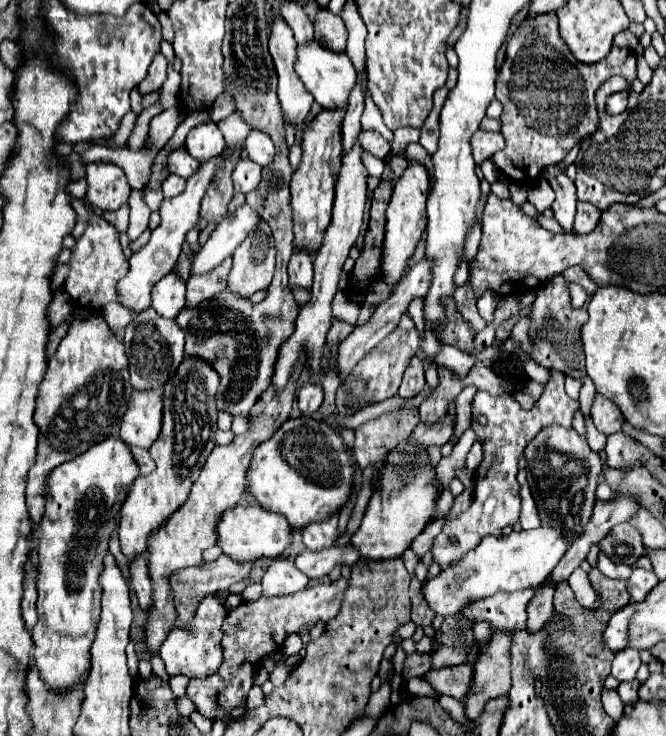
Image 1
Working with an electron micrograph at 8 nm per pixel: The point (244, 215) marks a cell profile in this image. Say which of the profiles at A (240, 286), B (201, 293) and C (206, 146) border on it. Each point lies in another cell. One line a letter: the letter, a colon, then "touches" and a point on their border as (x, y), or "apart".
A: touches (245, 237)
B: touches (213, 268)
C: apart

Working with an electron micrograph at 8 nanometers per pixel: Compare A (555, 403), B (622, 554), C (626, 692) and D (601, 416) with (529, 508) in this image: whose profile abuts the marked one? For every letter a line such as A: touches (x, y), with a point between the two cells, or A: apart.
A: touches (519, 494)
B: apart
C: apart
D: apart

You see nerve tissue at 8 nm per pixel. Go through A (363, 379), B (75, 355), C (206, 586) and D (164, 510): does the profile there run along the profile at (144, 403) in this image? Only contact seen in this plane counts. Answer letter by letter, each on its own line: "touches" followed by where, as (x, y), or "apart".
A: apart
B: touches (125, 414)
C: apart
D: touches (161, 418)

